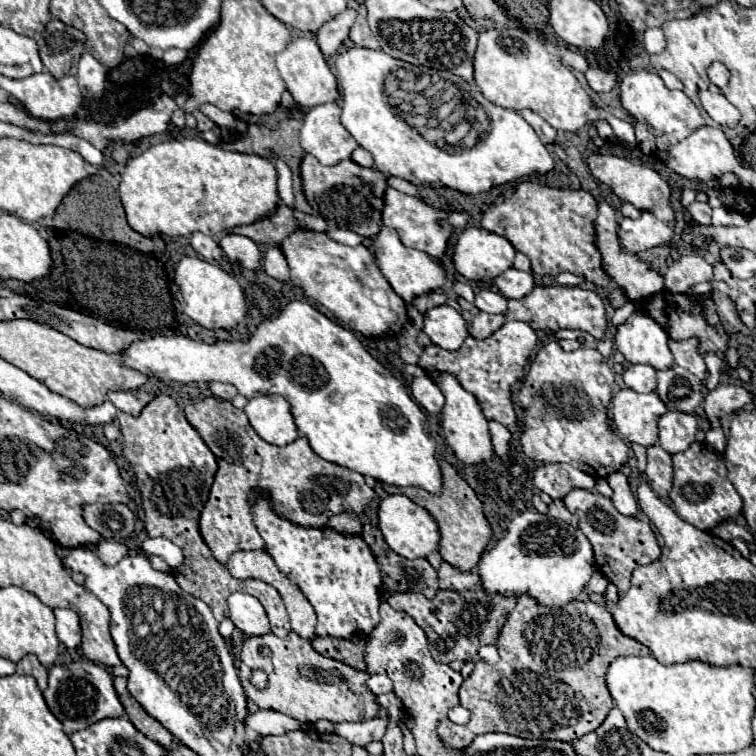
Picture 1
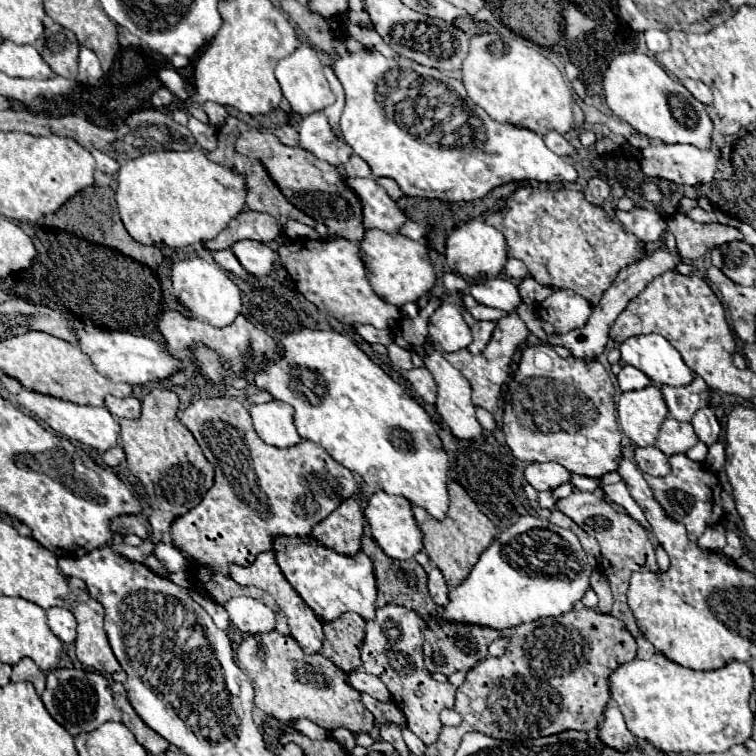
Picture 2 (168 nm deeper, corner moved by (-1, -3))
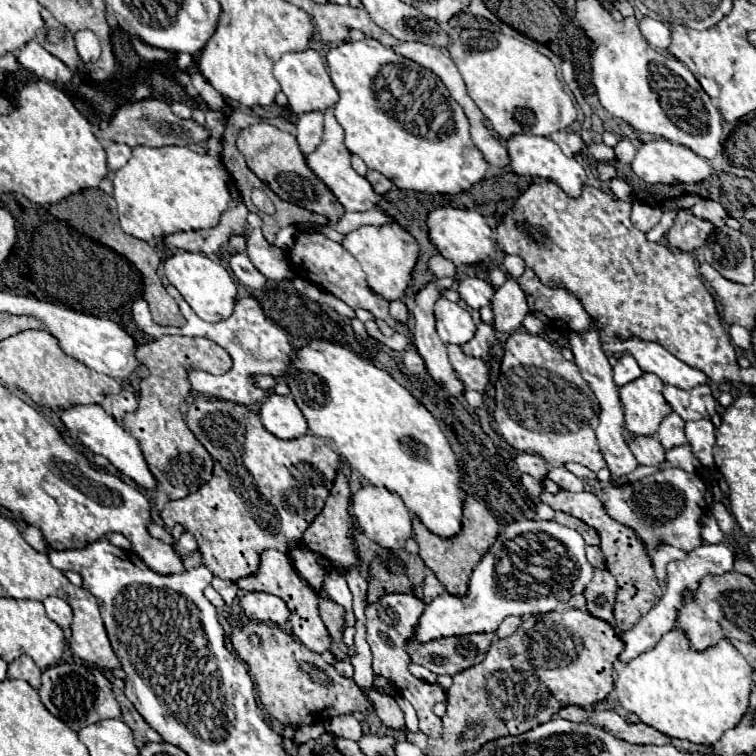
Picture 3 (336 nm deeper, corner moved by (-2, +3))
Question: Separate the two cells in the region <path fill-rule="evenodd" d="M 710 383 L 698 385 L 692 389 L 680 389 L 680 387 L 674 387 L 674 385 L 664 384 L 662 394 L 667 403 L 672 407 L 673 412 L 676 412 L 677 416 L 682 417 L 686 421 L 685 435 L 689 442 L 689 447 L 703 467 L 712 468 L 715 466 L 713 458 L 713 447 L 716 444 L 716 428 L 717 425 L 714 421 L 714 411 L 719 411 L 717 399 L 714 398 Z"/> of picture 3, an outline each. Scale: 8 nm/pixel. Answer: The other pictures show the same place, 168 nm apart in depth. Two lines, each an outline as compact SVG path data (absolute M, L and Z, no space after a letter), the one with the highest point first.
M710 383L698 385L692 389L680 389L674 385L664 384L662 394L677 416L684 421L696 421L701 418L714 419L714 411L719 411L717 399L714 398Z
M701 418L696 421L687 421L685 435L689 442L689 447L703 467L712 468L715 466L713 458L713 447L716 444L717 425L711 418Z

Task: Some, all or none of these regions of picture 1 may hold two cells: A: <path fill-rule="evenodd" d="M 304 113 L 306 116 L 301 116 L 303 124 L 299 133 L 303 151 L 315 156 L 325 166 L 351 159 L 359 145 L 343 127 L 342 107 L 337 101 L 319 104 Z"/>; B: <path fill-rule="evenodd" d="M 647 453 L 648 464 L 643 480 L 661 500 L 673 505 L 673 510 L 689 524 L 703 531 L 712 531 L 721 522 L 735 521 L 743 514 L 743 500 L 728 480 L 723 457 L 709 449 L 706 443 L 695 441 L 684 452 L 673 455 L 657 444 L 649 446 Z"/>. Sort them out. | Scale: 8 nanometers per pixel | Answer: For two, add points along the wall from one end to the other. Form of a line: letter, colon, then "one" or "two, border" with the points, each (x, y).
A: one
B: two, border (671, 455), (672, 483), (668, 495), (671, 504)

